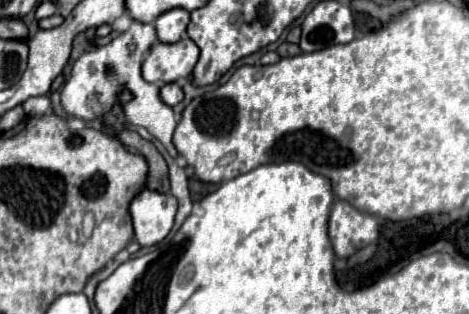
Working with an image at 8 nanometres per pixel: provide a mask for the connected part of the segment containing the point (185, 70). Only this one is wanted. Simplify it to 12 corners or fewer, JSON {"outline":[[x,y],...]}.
{"outline":[[189,37],[157,43],[143,61],[143,79],[189,77],[199,47]]}

